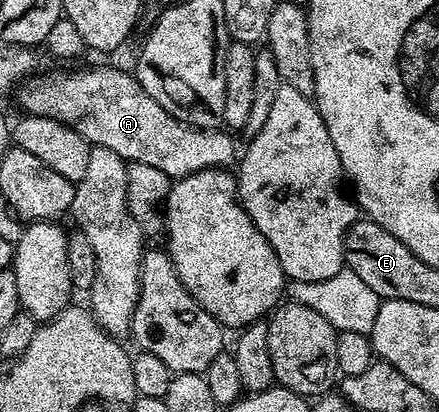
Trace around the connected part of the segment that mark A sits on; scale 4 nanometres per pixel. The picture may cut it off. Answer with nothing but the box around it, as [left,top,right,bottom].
[19,66,237,180]

